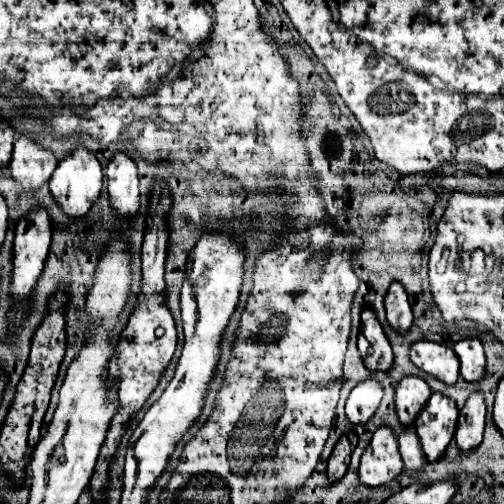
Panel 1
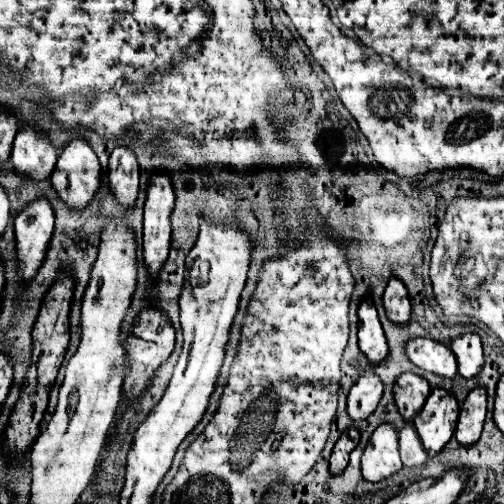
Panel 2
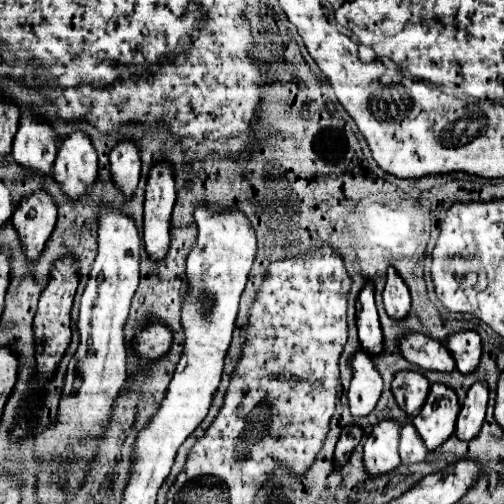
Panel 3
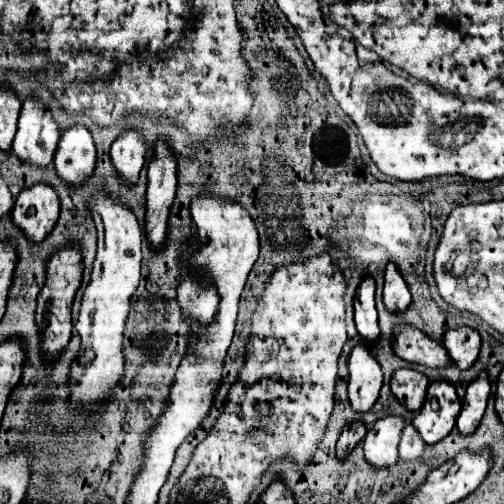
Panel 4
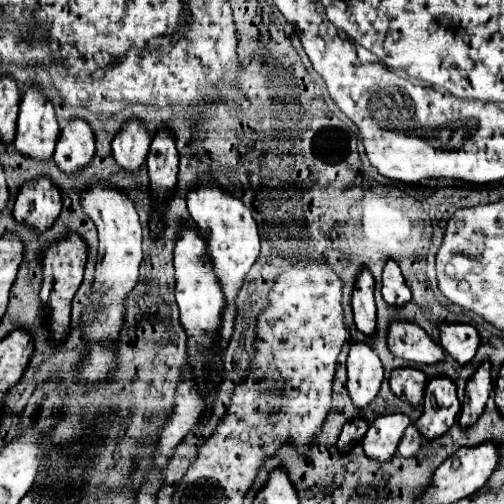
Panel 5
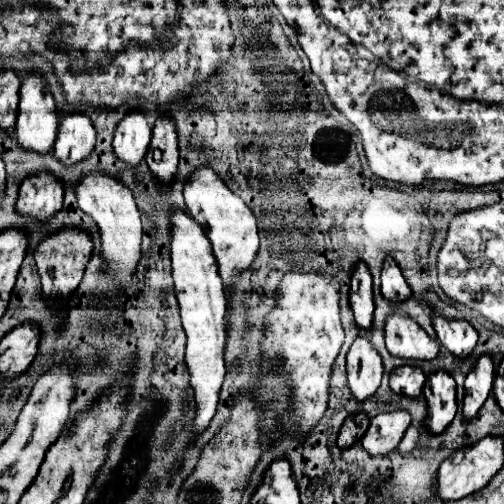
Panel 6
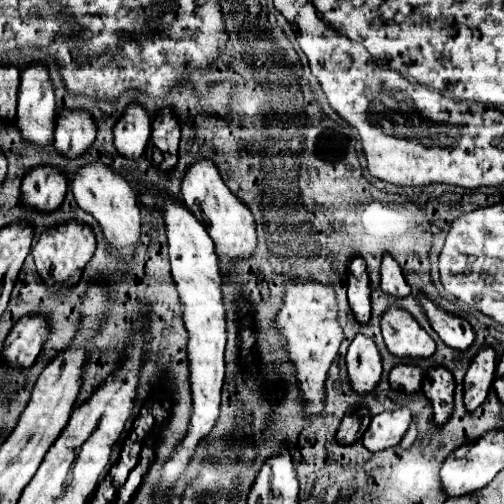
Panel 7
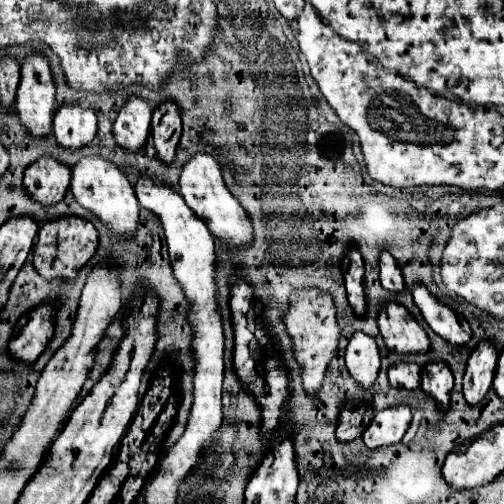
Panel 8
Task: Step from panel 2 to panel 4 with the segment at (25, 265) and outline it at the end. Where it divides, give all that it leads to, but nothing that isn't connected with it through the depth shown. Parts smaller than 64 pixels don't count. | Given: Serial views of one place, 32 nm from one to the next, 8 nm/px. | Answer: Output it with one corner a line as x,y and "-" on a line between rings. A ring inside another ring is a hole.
40,182
20,192
14,202
12,220
30,236
32,242
42,242
44,236
54,228
58,214
58,194
48,184

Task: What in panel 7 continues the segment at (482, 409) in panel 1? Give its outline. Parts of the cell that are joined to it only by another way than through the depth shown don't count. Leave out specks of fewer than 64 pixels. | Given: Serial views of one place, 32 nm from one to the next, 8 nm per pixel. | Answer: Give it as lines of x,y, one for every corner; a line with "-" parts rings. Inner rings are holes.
484,346
476,352
476,356
470,362
470,368
464,376
464,404
470,412
484,402
484,398
488,396
492,388
496,356
498,354
494,352
494,348

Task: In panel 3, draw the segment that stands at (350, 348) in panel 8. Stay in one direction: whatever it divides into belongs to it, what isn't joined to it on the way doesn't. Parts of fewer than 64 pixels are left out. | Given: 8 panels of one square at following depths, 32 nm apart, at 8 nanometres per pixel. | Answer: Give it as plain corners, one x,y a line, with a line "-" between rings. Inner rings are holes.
358,348
350,362
352,380
348,388
350,412
354,416
366,416
374,410
380,392
382,392
382,376
372,360
362,348

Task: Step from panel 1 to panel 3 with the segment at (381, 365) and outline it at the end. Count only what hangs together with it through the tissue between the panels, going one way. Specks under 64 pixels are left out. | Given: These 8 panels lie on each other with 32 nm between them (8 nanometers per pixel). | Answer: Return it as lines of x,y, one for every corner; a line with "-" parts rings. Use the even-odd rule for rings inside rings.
364,284
358,300
356,300
356,326
360,336
360,346
372,354
378,356
382,352
382,328
378,322
378,312
374,306
374,292
372,284

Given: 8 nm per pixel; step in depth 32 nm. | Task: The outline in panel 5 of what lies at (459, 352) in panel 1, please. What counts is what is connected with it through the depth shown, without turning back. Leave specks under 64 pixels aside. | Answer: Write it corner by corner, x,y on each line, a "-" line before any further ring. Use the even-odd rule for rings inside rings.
442,322
442,324
438,324
438,332
440,332
442,348
450,356
454,356
460,364
466,364
474,358
478,342
480,342
478,332
476,332
474,326

